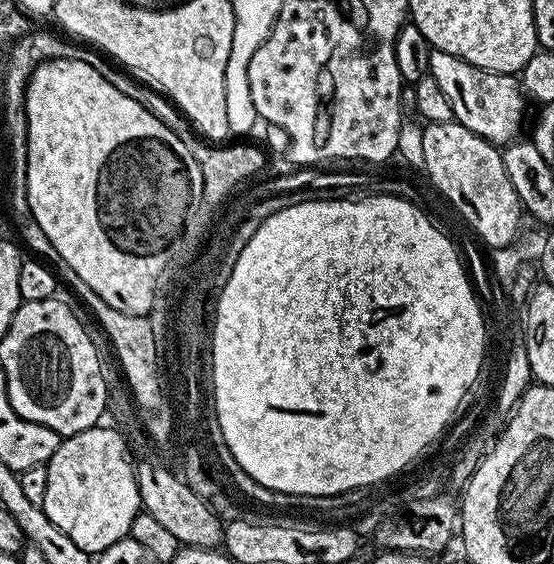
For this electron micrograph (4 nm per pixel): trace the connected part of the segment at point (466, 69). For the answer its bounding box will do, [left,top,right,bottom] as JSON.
[429,49,526,145]

